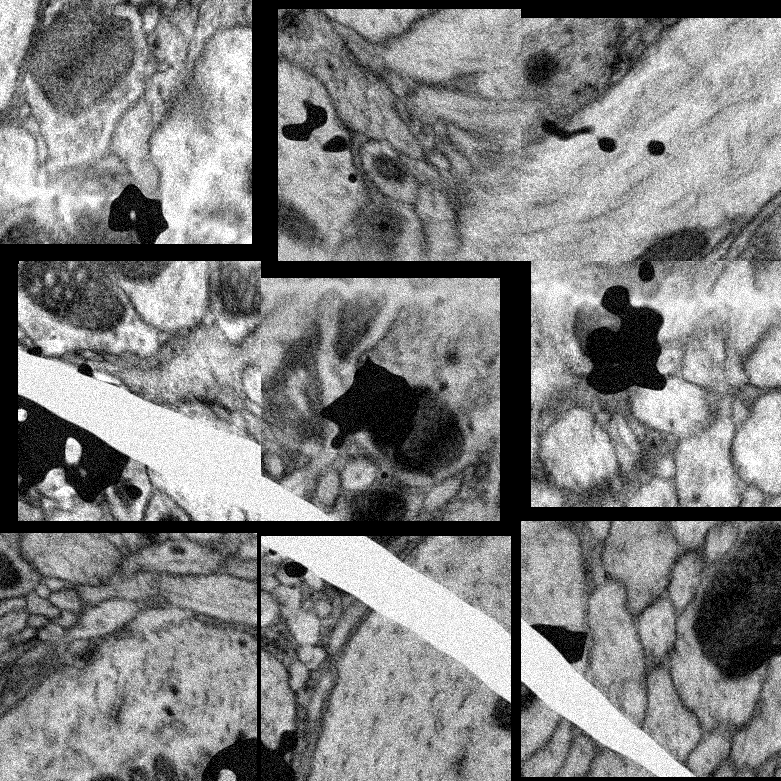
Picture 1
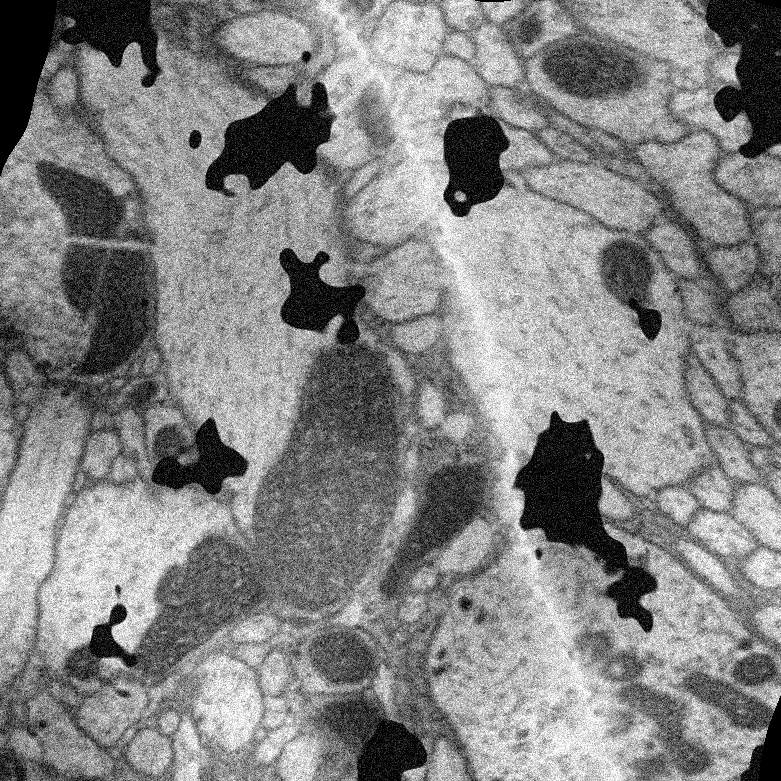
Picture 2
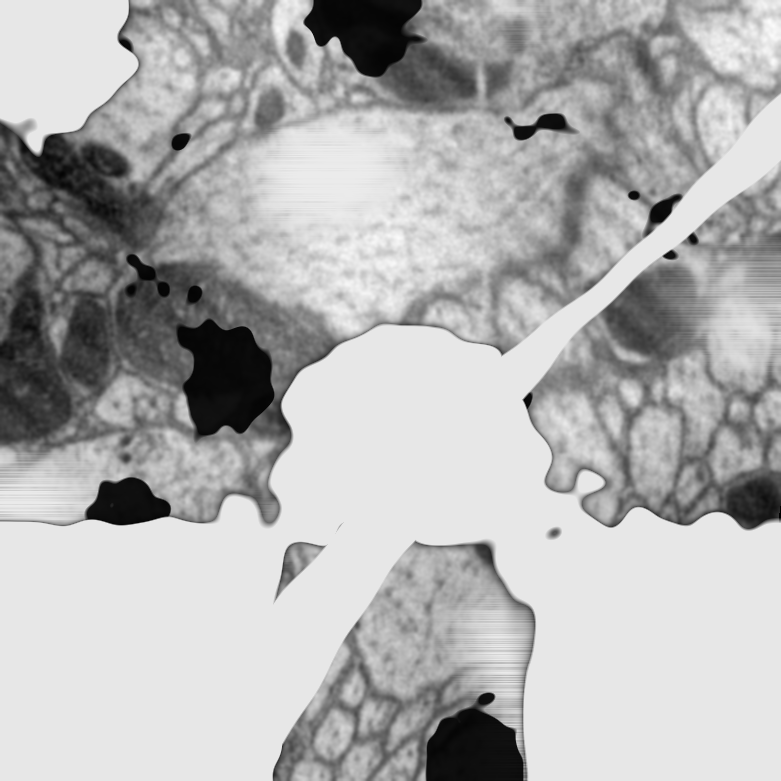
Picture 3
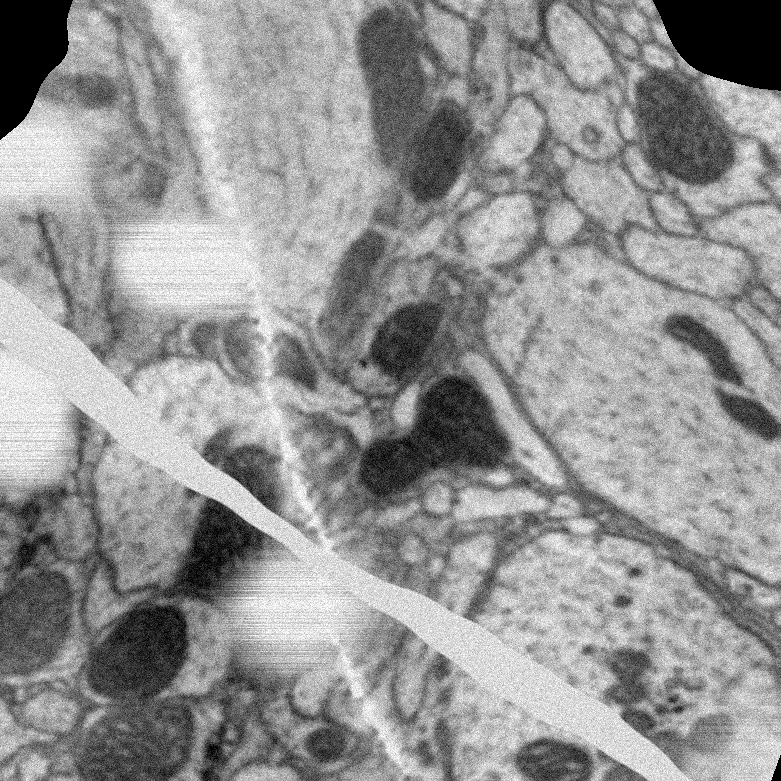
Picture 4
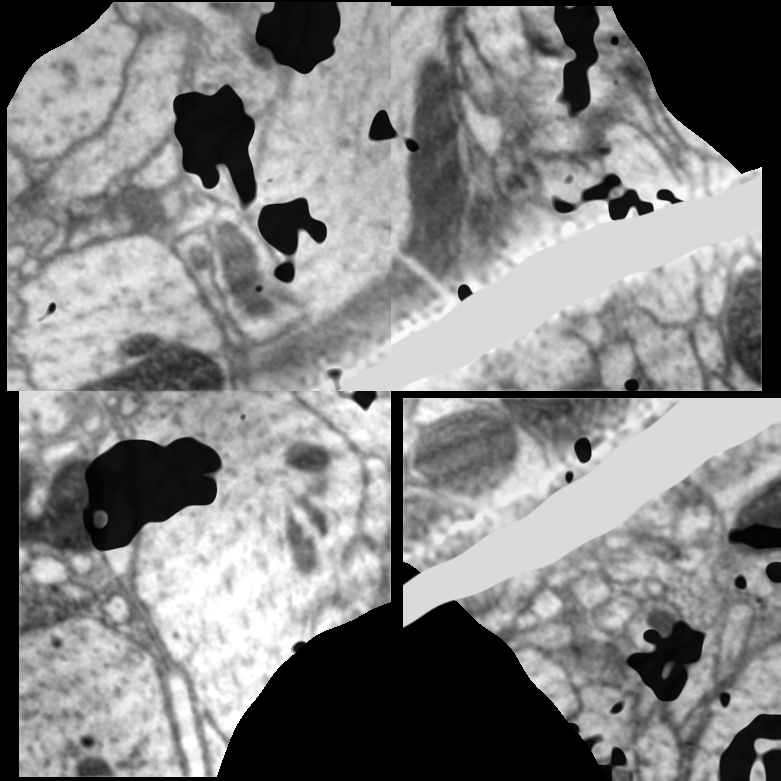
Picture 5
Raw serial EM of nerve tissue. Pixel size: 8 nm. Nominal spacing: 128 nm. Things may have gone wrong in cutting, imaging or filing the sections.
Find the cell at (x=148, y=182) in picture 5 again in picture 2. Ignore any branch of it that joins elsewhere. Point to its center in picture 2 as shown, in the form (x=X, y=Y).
(x=100, y=450)

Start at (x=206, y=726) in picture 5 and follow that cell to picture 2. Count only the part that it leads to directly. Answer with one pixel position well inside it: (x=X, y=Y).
(x=678, y=503)

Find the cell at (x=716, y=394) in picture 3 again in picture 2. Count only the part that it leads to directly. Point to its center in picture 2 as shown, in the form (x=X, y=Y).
(x=431, y=92)

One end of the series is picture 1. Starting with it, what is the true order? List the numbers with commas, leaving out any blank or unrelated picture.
1, 4, 5, 2, 3

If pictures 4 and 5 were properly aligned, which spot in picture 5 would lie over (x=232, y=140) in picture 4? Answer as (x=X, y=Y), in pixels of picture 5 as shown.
(x=332, y=108)

